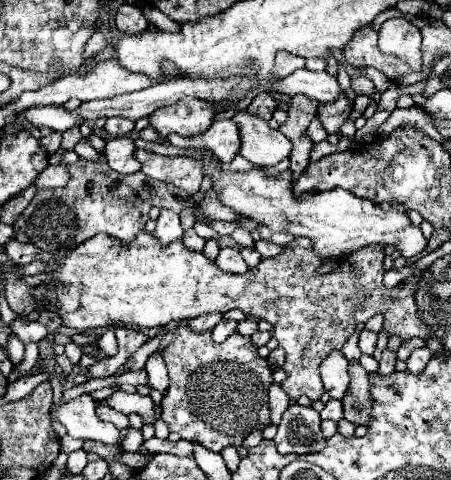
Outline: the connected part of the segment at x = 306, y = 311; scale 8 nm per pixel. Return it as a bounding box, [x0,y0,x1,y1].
[31,232,431,400]

